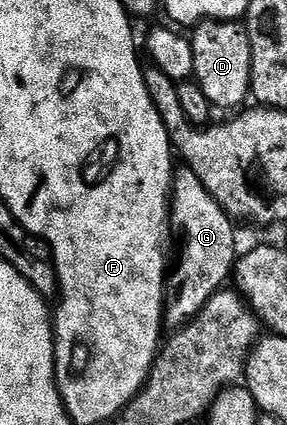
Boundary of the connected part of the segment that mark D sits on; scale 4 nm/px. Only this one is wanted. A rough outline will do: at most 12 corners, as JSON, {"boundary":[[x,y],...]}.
{"boundary":[[205,20],[191,31],[194,81],[224,110],[252,88],[247,29]]}

